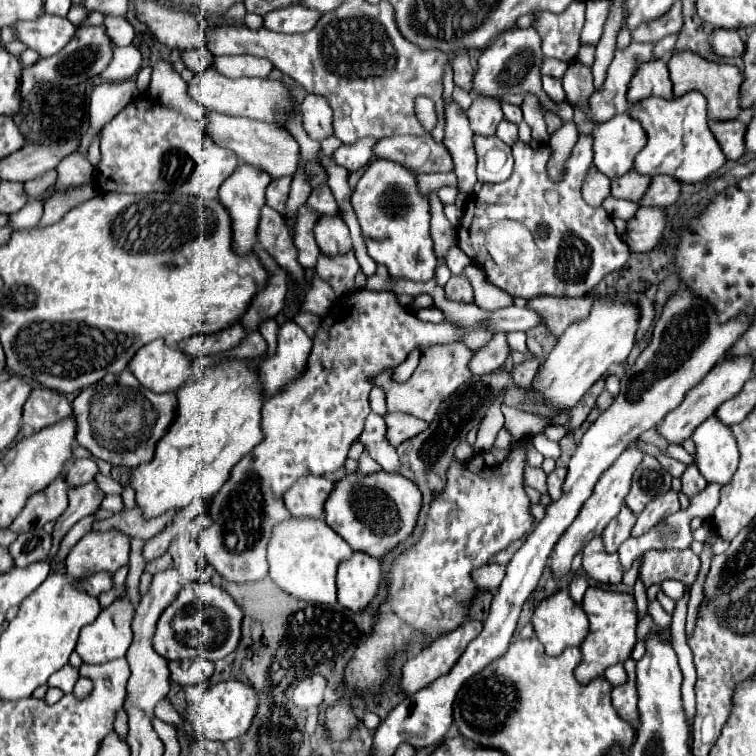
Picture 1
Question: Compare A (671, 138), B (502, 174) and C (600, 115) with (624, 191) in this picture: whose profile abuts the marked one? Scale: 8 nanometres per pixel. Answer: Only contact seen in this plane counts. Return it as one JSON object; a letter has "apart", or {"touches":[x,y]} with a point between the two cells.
{"A":{"touches":[641,173]},"B":"apart","C":"apart"}

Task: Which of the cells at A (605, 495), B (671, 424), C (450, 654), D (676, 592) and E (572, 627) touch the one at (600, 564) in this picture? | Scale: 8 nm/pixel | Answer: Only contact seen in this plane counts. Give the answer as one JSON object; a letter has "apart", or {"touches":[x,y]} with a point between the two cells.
{"A":{"touches":[591,540]},"B":"apart","C":"apart","D":"apart","E":"apart"}

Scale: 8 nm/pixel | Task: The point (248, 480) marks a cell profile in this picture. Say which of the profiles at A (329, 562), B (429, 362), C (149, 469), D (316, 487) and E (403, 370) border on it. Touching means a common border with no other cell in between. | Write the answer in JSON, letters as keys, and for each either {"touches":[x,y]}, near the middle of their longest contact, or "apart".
{"A":{"touches":[268,542]},"B":{"touches":[450,343]},"C":{"touches":[245,455]},"D":{"touches":[291,485]},"E":{"touches":[408,356]}}

